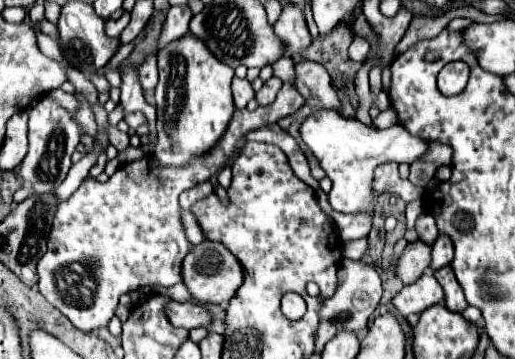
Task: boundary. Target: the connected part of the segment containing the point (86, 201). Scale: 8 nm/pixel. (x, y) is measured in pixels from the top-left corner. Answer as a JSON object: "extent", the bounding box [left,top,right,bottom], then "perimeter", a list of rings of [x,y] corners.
{"extent":[37,57,305,331],"perimeter":[[[281,57],[277,63],[273,63],[273,75],[277,75],[277,77],[283,79],[283,87],[281,87],[281,91],[277,93],[277,99],[275,99],[271,105],[267,105],[267,107],[257,107],[255,111],[237,109],[237,111],[233,113],[233,117],[231,117],[231,121],[229,121],[229,129],[225,129],[225,133],[223,133],[219,145],[213,147],[209,153],[205,153],[205,155],[201,155],[201,157],[191,157],[191,159],[189,159],[185,165],[181,165],[181,167],[163,167],[155,157],[149,157],[149,159],[145,157],[145,159],[141,161],[141,165],[139,165],[139,161],[125,163],[125,165],[121,165],[105,183],[99,183],[99,181],[93,179],[93,177],[91,177],[91,179],[85,179],[85,181],[79,185],[79,189],[77,189],[67,201],[59,203],[59,209],[57,209],[57,215],[55,215],[55,221],[53,221],[53,227],[51,227],[51,231],[49,231],[47,253],[45,253],[45,255],[39,259],[39,263],[37,263],[37,275],[39,275],[39,283],[37,283],[37,285],[39,285],[41,295],[43,295],[53,307],[57,307],[77,329],[81,329],[81,331],[93,331],[93,329],[99,329],[99,327],[107,327],[109,319],[113,317],[113,313],[115,313],[115,309],[117,309],[119,297],[125,295],[125,293],[129,293],[129,291],[135,291],[137,287],[143,287],[143,285],[163,285],[163,287],[171,287],[171,285],[175,285],[175,283],[181,283],[181,261],[183,261],[185,253],[189,253],[191,243],[185,239],[185,231],[183,231],[183,223],[181,223],[181,213],[179,213],[179,211],[181,211],[181,207],[179,207],[179,195],[181,195],[185,189],[191,189],[191,187],[195,187],[197,183],[207,181],[207,179],[209,179],[211,175],[215,175],[217,171],[221,171],[221,167],[223,167],[221,163],[227,163],[227,159],[237,151],[237,147],[239,147],[241,139],[245,137],[245,133],[249,133],[249,131],[253,131],[253,129],[257,129],[257,127],[261,127],[261,125],[277,123],[281,117],[299,111],[301,105],[305,103],[305,99],[301,97],[301,93],[297,93],[297,89],[295,89],[293,83],[291,83],[291,79],[293,79],[293,59],[291,59],[291,57]]]}

